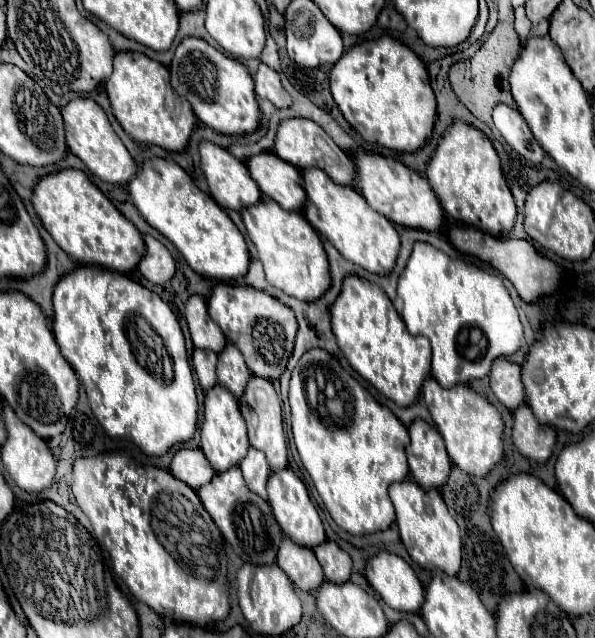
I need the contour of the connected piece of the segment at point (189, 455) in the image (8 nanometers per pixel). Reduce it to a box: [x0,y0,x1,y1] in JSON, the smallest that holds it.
[169,449,215,489]

